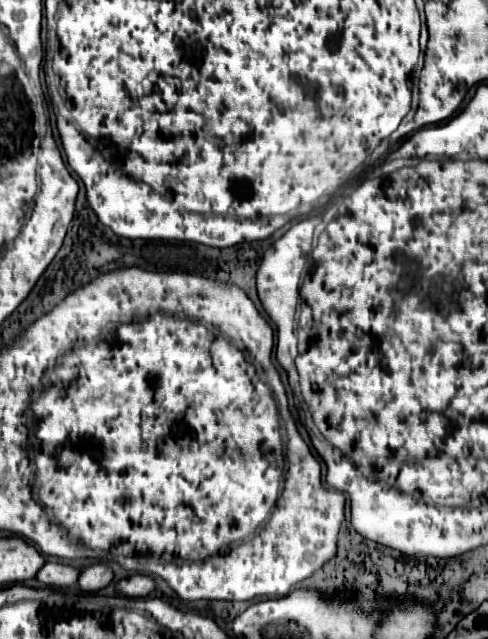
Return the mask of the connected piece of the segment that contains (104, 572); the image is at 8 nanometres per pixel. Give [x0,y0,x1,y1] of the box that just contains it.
[78,564,114,592]

